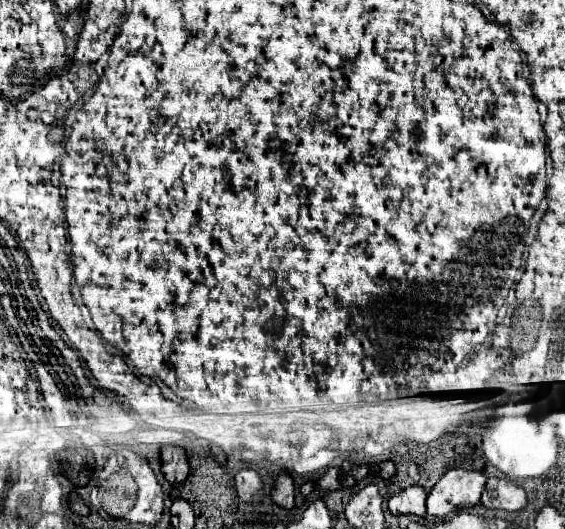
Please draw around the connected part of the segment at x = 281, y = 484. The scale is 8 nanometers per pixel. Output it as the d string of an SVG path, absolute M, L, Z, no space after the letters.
M286 472L278 474L278 478L274 482L274 490L270 496L272 496L274 504L278 504L280 508L290 510L294 506L294 482Z

